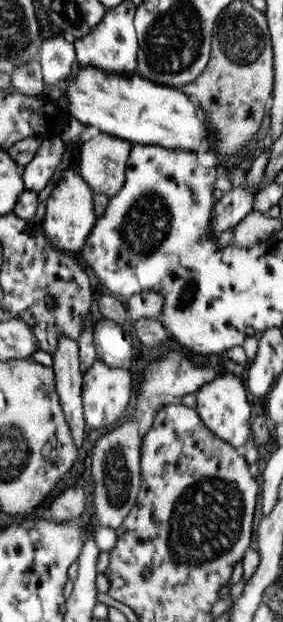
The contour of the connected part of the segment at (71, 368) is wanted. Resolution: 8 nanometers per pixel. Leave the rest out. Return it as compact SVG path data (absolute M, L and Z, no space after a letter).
M66 335L57 338L56 350L52 355L52 370L55 377L55 392L59 406L69 427L75 448L83 443L86 425L83 421L81 387L82 371L78 360L78 343Z

